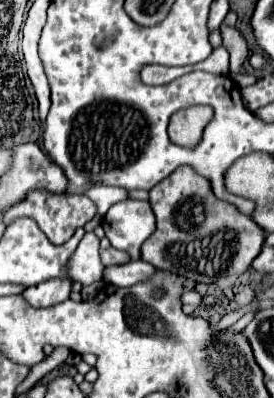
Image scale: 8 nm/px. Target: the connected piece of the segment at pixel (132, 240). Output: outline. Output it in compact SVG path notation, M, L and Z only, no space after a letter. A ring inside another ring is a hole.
M125 199L107 211L103 229L115 249L127 251L133 259L139 259L143 241L155 231L155 215L149 201Z

